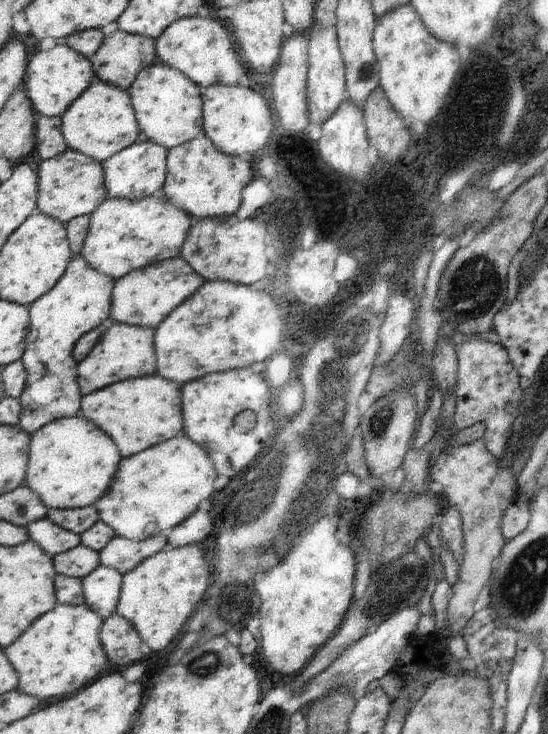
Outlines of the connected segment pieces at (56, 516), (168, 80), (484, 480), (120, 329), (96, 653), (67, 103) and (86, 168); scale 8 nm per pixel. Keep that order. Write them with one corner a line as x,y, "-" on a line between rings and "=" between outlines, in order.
97,505
80,509
48,509
48,517
55,522
55,524
61,525
61,528
65,528
65,530
77,533
78,535
82,535
85,531
88,531
89,528
95,526
101,519
=
158,60
137,76
129,92
137,120
144,130
143,138
161,144
168,150
195,140
204,130
204,99
200,84
177,68
=
482,438
471,444
439,450
431,461
430,473
440,493
459,510
464,530
465,550
458,566
458,581
448,602
448,630
445,635
460,634
461,628
467,626
478,609
477,594
487,584
491,562
498,558
499,548
503,546
502,519
511,504
507,498
515,497
515,482
509,476
509,470
500,466
497,458
487,450
=
114,321
87,358
78,363
78,376
84,396
103,390
112,384
158,372
156,329
=
61,604
36,620
11,647
4,649
20,676
19,692
41,700
62,698
95,682
109,666
109,658
101,642
104,620
87,604
=
58,41
52,49
39,51
30,58
25,86
39,113
48,117
61,117
95,80
97,76
92,61
67,43
=
69,148
55,158
42,161
38,171
41,180
41,208
38,208
38,212
45,213
67,226
70,247
75,255
80,255
91,228
91,215
109,197
104,163
77,149

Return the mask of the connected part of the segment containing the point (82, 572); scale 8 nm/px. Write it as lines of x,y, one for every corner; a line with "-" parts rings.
83,544
52,557
59,575
80,579
89,576
102,565
100,552

